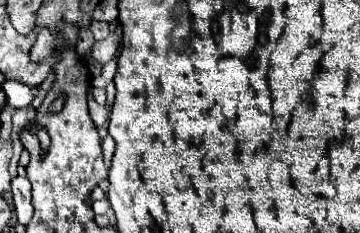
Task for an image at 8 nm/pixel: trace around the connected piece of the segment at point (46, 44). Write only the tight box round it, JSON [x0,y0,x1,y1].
[31,30,57,62]

